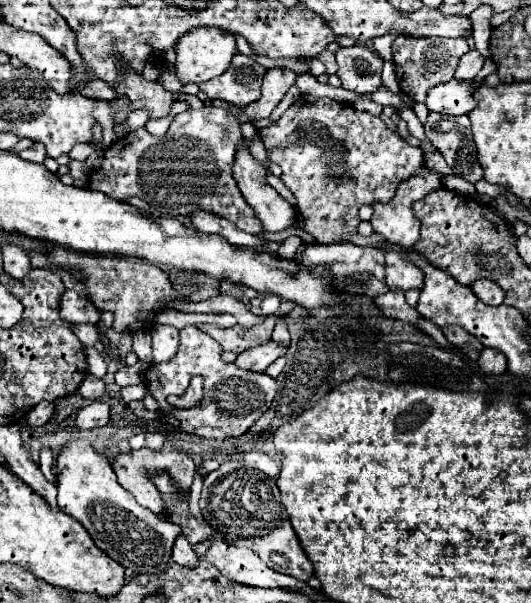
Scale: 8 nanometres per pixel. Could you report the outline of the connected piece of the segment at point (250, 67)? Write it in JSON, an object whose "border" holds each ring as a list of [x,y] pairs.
{"border":[[[235,54],[229,68],[205,84],[199,86],[211,100],[223,100],[231,106],[245,108],[247,104],[261,98],[261,82],[265,68],[245,54]]]}

